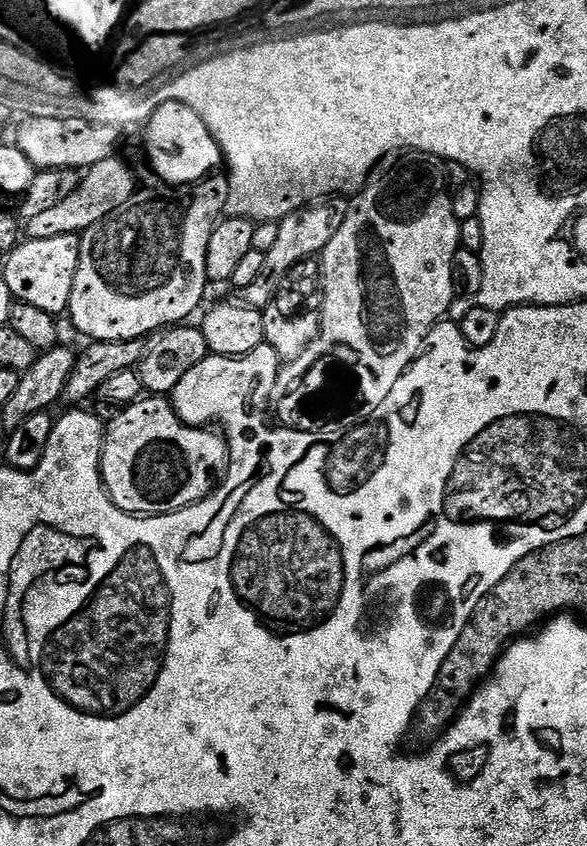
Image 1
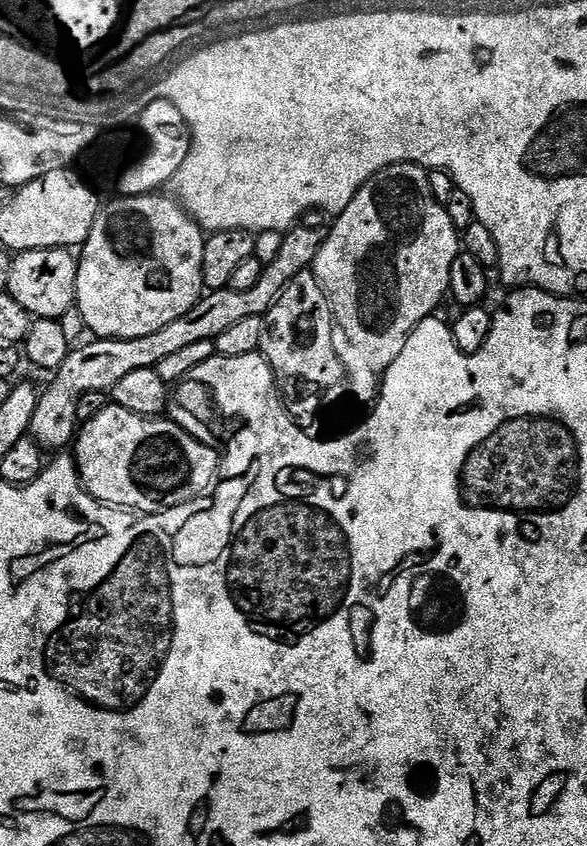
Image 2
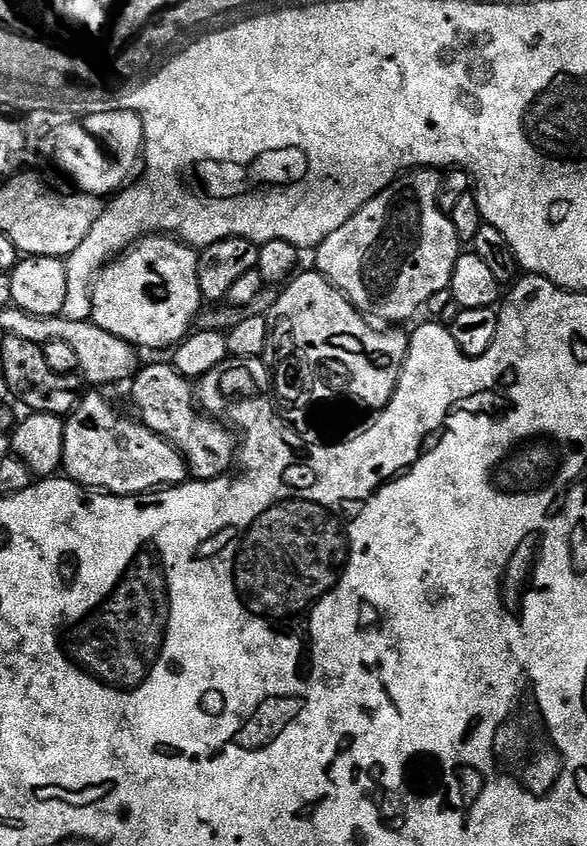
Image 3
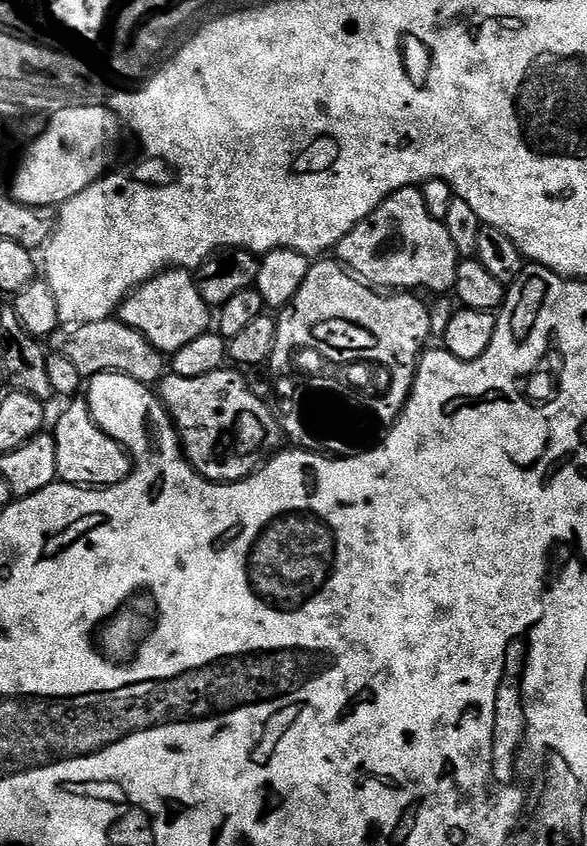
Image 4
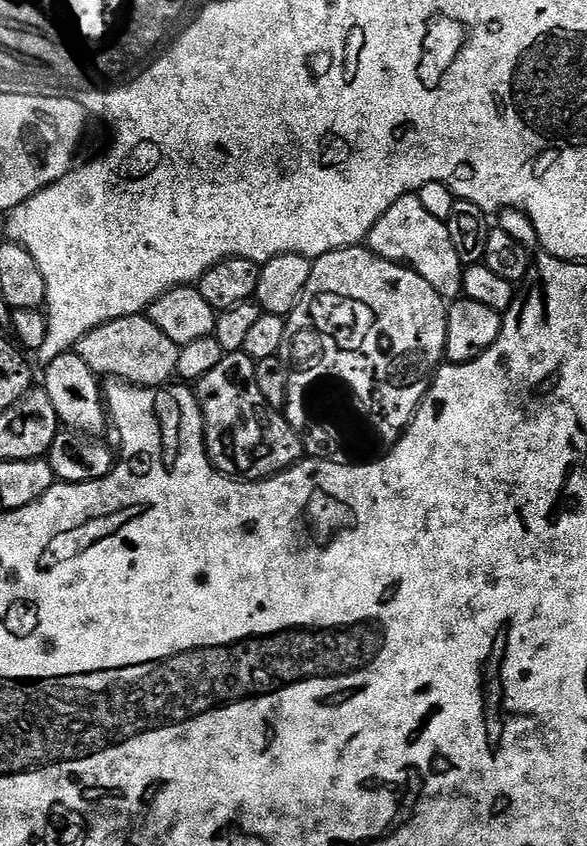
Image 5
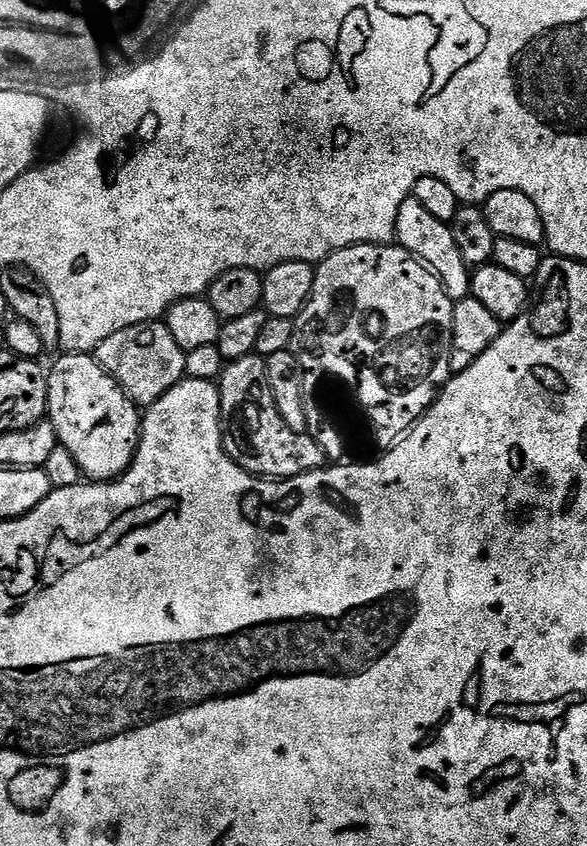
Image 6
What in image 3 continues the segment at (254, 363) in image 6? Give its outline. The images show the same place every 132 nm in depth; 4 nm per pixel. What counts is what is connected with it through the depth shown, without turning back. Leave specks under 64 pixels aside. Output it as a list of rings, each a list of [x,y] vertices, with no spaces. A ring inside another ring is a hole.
[[[171,363],[164,364],[148,364],[139,369],[136,375],[130,381],[132,387],[132,400],[136,403],[138,419],[140,423],[146,425],[150,430],[154,430],[154,434],[158,434],[162,438],[166,438],[172,443],[182,455],[184,461],[188,464],[188,471],[197,480],[208,481],[210,479],[218,479],[223,472],[227,471],[232,465],[238,451],[238,440],[234,435],[231,427],[225,426],[217,419],[201,411],[194,403],[194,384],[187,376],[180,375]]]

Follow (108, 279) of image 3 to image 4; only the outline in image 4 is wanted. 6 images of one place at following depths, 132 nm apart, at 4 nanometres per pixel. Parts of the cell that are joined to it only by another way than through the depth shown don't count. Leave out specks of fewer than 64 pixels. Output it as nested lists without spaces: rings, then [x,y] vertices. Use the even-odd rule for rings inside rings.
[[[169,270],[160,272],[154,278],[150,278],[145,284],[139,284],[121,302],[118,309],[118,319],[126,326],[138,330],[138,334],[145,336],[159,352],[171,354],[182,350],[182,346],[187,346],[189,342],[194,342],[194,338],[198,338],[204,332],[209,331],[214,316],[210,311],[209,304],[203,300],[202,294],[198,292],[193,273],[188,270]]]

